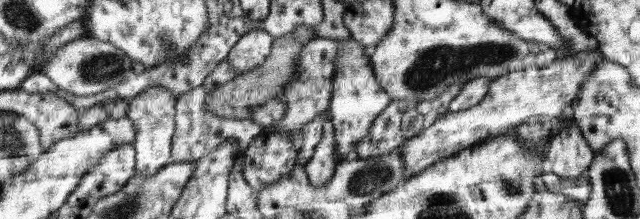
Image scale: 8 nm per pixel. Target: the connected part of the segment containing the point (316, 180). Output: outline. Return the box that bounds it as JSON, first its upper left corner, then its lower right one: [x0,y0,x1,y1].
[304,120,336,187]

